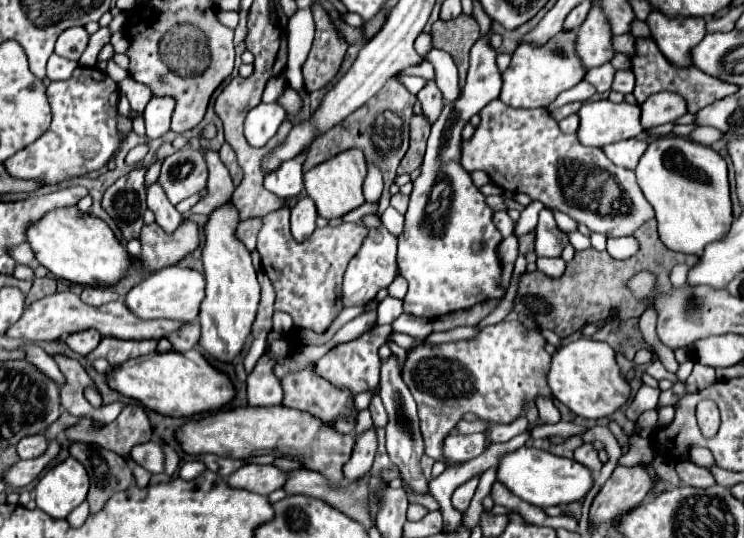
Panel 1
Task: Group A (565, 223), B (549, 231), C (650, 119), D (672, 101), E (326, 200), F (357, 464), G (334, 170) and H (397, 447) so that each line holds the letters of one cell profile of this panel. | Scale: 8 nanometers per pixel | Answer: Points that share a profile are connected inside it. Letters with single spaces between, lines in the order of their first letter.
A
B
C D
E G
F
H

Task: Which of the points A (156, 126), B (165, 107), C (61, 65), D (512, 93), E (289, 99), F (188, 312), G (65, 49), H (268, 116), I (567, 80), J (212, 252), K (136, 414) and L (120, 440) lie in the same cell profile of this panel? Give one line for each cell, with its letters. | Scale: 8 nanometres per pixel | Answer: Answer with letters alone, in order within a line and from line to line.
A B
C
D I
E
F
G
H
J
K L

